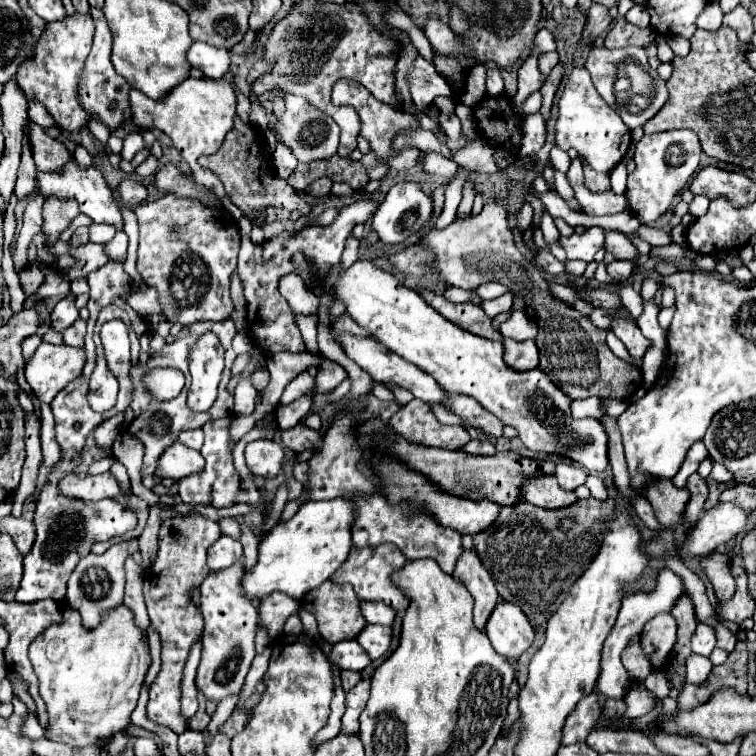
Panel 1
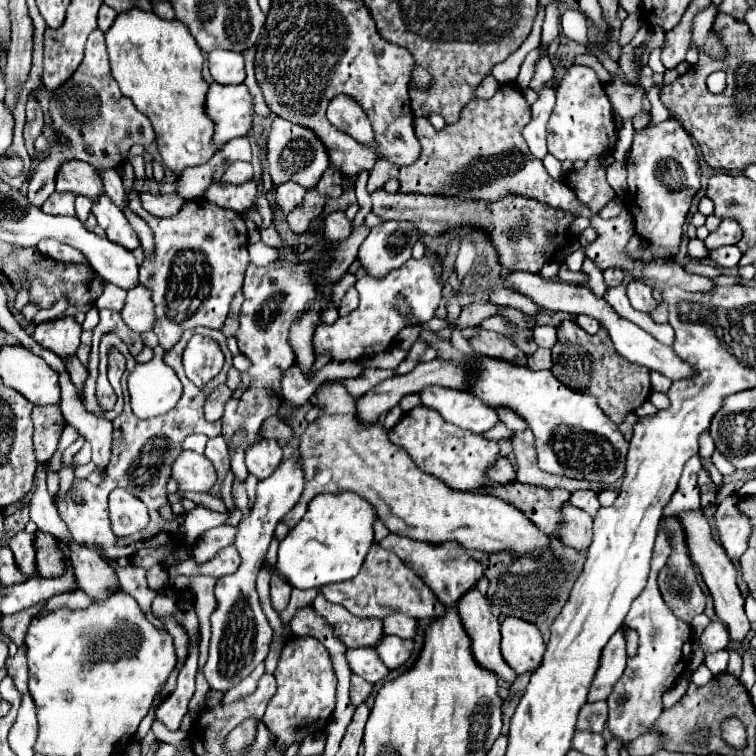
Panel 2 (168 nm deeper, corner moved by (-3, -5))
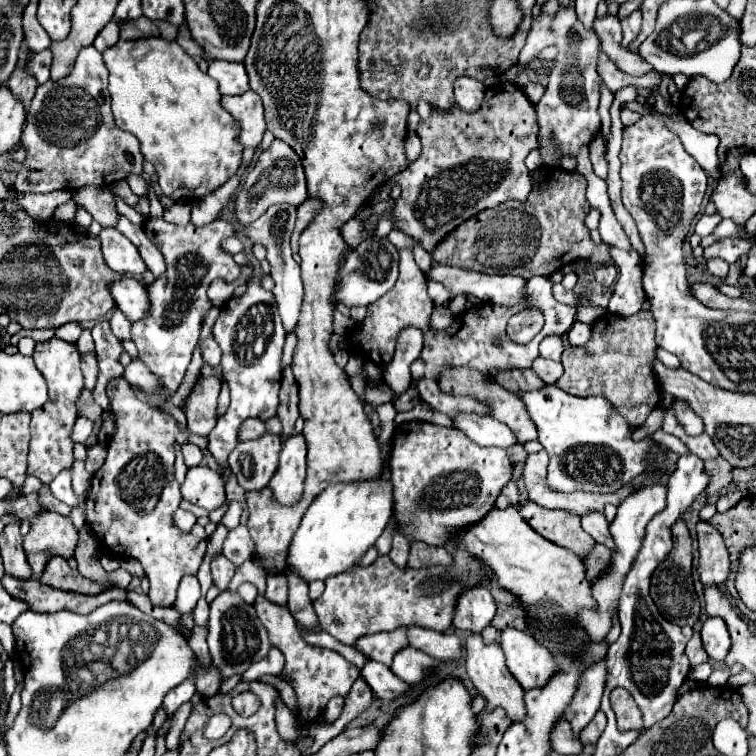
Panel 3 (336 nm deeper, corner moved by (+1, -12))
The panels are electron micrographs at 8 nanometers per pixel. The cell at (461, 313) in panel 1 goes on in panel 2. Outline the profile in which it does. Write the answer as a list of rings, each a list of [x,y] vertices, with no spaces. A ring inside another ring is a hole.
[[[477,327],[477,335],[469,339],[469,345],[475,353],[483,353],[487,357],[499,357],[519,365],[527,363],[525,353],[509,337],[483,327]]]

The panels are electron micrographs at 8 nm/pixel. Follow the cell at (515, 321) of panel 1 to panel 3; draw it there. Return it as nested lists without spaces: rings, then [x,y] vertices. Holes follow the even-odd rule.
[[[549,336],[547,340],[543,340],[541,344],[541,356],[543,358],[551,358],[555,362],[561,360],[561,354],[563,354],[563,340],[557,338],[557,336]]]

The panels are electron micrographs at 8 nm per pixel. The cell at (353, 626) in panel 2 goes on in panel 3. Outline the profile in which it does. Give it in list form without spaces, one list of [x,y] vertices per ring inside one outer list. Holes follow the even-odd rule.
[[[399,628],[395,632],[381,632],[375,636],[365,636],[363,640],[359,640],[359,644],[355,644],[367,658],[383,662],[383,664],[391,664],[395,652],[403,650],[407,646],[407,628]]]

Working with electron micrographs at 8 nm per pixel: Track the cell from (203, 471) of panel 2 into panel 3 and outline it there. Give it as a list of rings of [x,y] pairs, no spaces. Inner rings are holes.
[[[209,466],[189,468],[185,482],[181,484],[181,494],[195,506],[215,510],[225,502],[225,482],[219,472]]]

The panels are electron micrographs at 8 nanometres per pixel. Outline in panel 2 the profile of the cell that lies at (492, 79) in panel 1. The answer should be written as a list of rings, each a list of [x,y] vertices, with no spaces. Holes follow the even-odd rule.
[[[487,75],[487,77],[481,81],[481,85],[477,87],[477,97],[481,97],[481,99],[491,99],[497,89],[499,89],[499,83],[495,81],[495,77],[493,77],[493,75]]]

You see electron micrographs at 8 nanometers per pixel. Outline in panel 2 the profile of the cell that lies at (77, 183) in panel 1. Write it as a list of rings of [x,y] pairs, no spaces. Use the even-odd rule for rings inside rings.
[[[107,193],[99,195],[99,199],[91,207],[91,213],[95,215],[97,225],[105,229],[109,241],[123,245],[129,251],[133,251],[139,245],[137,233],[131,229],[123,211],[113,203],[113,199]]]

